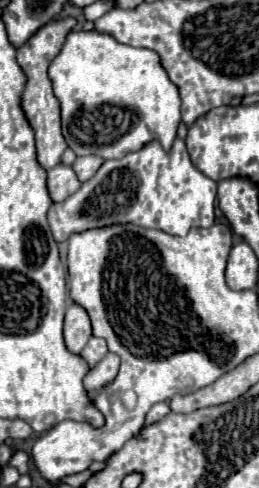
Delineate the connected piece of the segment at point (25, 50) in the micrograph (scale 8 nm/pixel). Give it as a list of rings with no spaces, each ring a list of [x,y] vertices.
[[[62,17],[62,19],[52,19],[48,21],[44,27],[40,27],[16,53],[16,61],[22,67],[22,71],[28,77],[24,95],[22,95],[22,109],[30,121],[30,125],[36,131],[36,149],[38,149],[38,163],[44,169],[52,169],[60,163],[60,157],[64,153],[64,149],[68,147],[64,137],[62,137],[62,129],[60,129],[60,103],[52,91],[52,81],[48,77],[48,65],[50,61],[60,53],[66,35],[74,29],[76,19],[74,17]]]

